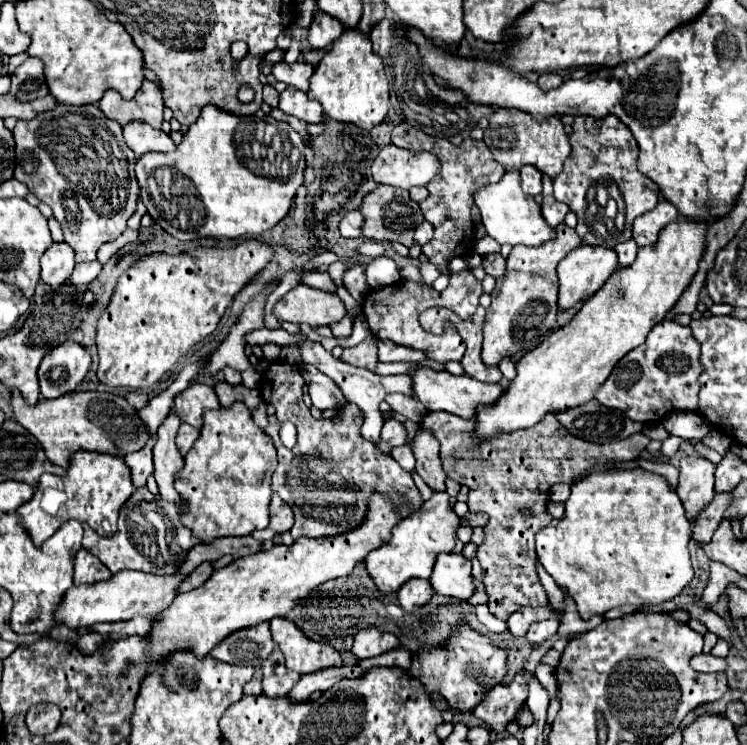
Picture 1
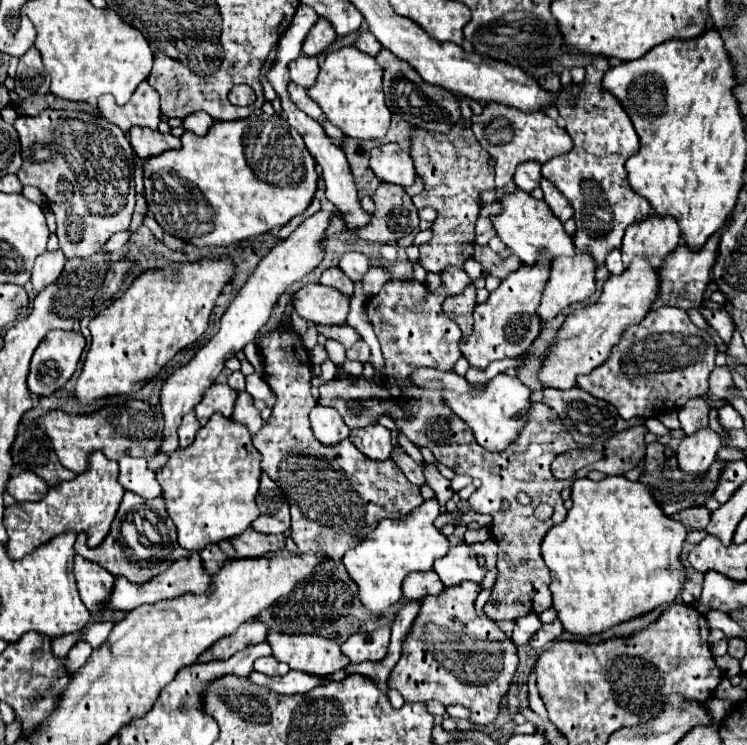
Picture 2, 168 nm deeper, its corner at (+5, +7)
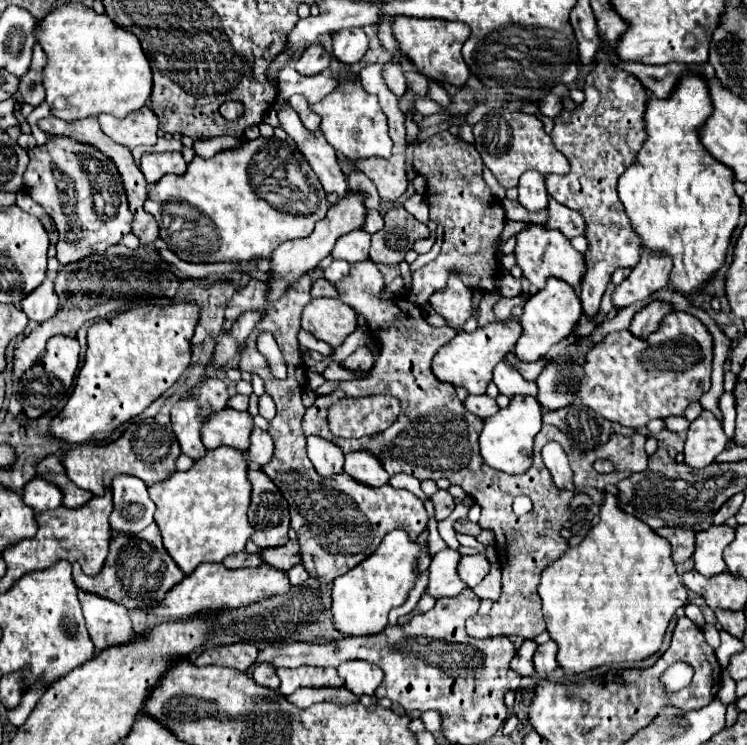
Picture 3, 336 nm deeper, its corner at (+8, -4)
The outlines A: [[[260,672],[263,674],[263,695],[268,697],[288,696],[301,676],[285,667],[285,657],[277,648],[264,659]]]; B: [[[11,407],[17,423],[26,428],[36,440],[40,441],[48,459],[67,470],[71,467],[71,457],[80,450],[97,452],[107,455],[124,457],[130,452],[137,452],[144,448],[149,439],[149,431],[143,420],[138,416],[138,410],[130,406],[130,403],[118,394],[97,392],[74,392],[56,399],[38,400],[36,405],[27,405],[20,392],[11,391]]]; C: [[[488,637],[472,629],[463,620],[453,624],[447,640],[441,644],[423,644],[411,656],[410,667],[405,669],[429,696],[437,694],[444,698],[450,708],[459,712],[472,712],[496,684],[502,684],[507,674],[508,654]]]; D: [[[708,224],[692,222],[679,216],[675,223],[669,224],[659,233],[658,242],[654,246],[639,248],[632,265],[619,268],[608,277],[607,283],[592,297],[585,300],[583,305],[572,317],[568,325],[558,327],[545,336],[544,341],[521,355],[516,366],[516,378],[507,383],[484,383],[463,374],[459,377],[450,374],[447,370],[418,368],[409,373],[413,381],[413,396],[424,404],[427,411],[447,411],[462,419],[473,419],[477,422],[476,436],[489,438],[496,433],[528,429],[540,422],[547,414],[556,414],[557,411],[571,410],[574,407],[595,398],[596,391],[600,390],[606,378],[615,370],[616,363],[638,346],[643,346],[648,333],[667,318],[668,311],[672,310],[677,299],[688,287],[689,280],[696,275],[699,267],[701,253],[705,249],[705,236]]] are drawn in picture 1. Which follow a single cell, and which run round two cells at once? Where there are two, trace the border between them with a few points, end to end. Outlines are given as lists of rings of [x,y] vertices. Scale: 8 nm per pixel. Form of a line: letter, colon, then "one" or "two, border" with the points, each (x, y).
A: one
B: one
C: one
D: two, border (505, 385), (503, 393), (498, 400), (492, 404), (481, 405), (476, 410), (473, 418)

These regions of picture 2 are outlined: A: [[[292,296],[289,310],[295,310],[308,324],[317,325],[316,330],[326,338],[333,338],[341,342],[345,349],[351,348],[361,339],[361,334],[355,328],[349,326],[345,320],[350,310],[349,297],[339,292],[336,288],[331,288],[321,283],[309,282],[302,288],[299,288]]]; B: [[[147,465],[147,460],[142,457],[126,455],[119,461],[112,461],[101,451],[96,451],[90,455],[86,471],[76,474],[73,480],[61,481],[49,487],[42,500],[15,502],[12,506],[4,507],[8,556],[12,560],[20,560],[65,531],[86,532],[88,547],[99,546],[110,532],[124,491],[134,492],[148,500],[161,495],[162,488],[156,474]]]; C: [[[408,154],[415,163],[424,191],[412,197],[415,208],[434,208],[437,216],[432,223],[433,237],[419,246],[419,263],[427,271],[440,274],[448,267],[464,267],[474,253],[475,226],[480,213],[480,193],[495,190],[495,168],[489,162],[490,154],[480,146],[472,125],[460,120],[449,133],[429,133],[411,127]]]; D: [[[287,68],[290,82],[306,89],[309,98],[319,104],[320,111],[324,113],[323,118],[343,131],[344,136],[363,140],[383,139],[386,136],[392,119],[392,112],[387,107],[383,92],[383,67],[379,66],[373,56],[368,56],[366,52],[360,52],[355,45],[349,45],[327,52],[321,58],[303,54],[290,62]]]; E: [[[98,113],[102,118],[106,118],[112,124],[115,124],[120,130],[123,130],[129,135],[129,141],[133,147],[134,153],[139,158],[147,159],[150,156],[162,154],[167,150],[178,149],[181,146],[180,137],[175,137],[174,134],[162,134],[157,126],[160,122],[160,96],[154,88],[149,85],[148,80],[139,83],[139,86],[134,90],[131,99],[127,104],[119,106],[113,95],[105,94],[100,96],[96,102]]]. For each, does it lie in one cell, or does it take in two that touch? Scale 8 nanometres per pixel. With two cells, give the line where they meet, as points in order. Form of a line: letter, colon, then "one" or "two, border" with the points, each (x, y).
A: two, border (345, 323), (331, 324), (317, 325)
B: two, border (118, 461), (117, 478), (124, 490)
C: one
D: two, border (320, 58), (315, 80), (306, 89)
E: two, border (156, 129), (135, 125), (126, 133)

